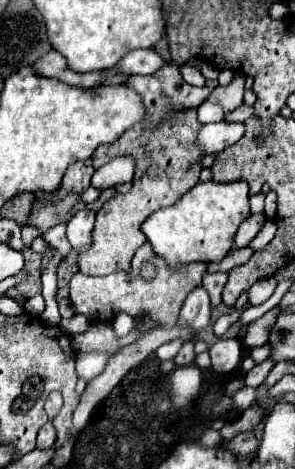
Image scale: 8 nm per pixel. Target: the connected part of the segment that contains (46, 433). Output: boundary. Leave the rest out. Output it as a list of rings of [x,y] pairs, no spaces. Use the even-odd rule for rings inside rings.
[[[49,421],[49,423],[43,425],[41,431],[39,431],[39,437],[37,437],[37,449],[49,449],[49,447],[53,447],[55,439],[57,439],[55,427],[53,427],[53,423]]]

